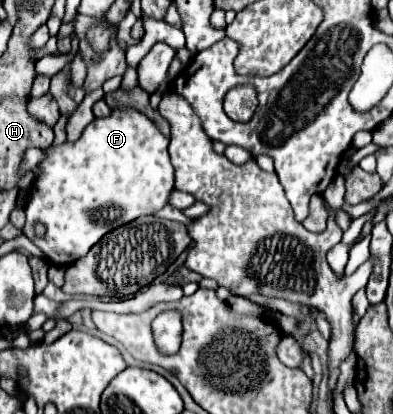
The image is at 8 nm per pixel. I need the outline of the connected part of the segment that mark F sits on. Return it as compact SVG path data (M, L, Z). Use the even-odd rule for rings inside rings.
M118 108L118 110L114 110L108 118L96 118L96 120L92 120L92 122L84 128L82 136L80 136L76 142L64 142L62 146L48 148L46 154L48 154L46 160L40 162L40 166L42 166L42 176L36 178L36 182L34 182L34 186L32 186L32 192L30 192L30 198L28 198L28 206L26 206L26 226L24 226L22 232L46 254L48 262L50 262L50 264L56 264L56 266L68 266L68 264L72 264L74 260L82 258L84 254L88 254L88 250L90 250L104 234L108 234L108 232L114 230L116 226L128 224L128 222L136 220L138 216L146 216L146 214L158 212L160 208L164 208L164 206L168 204L168 196L170 196L170 192L174 190L174 168L172 168L170 156L168 156L168 138L164 138L164 136L160 134L160 130L158 130L144 114L140 114L140 112L132 110L132 108ZM36 224L44 224L44 226L46 226L46 234L44 234L44 236L38 236L38 234L34 232L34 226L36 226Z

